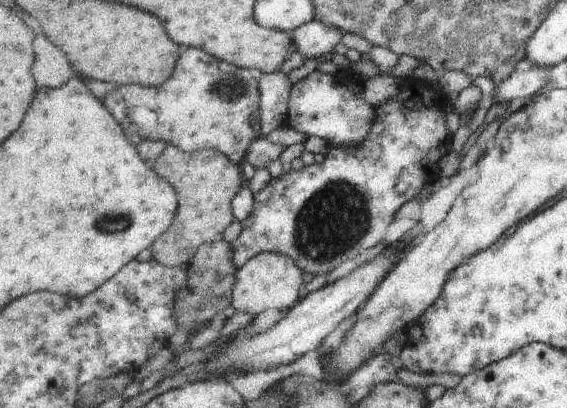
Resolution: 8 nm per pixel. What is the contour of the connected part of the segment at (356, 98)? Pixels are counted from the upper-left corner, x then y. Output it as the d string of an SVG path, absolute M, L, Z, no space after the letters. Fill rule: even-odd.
M315 67L311 74L294 84L291 90L291 100L289 100L286 125L307 137L319 137L335 148L339 146L355 148L363 144L375 126L377 112L373 105L363 99L363 80L360 80L359 84L357 82L347 84L347 80L353 82L351 78L343 74L339 74L337 78ZM353 85L355 89L351 88Z

